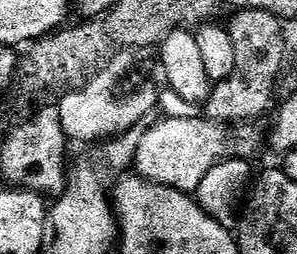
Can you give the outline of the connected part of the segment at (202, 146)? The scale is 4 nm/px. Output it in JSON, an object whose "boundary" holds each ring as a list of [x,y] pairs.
{"boundary":[[[207,116],[201,117],[168,117],[165,121],[157,120],[155,124],[147,126],[142,135],[142,141],[138,143],[138,151],[134,158],[134,169],[139,176],[148,181],[157,181],[160,185],[171,185],[172,188],[180,190],[181,193],[195,194],[200,188],[202,179],[206,179],[206,171],[210,171],[218,161],[229,159],[248,159],[251,153],[262,145],[262,133],[256,127],[240,127],[236,137],[228,137],[223,124]]]}

